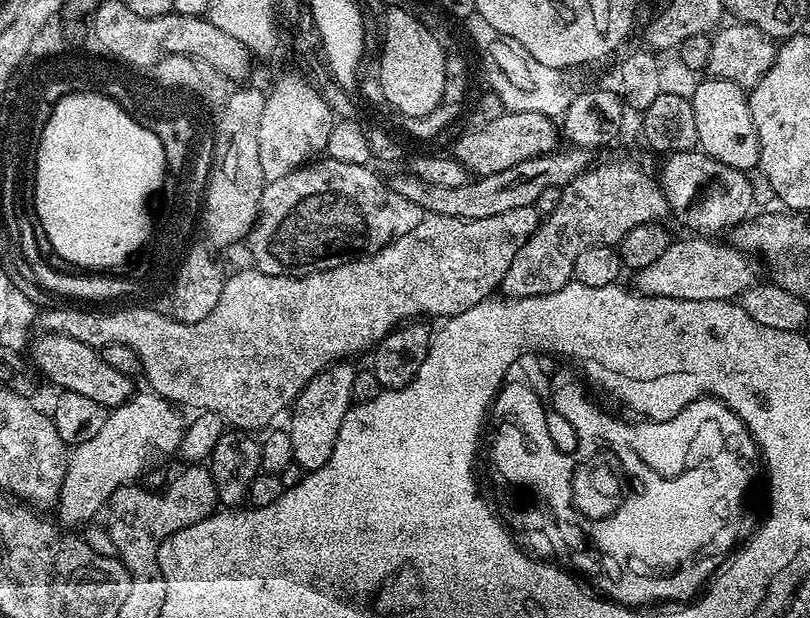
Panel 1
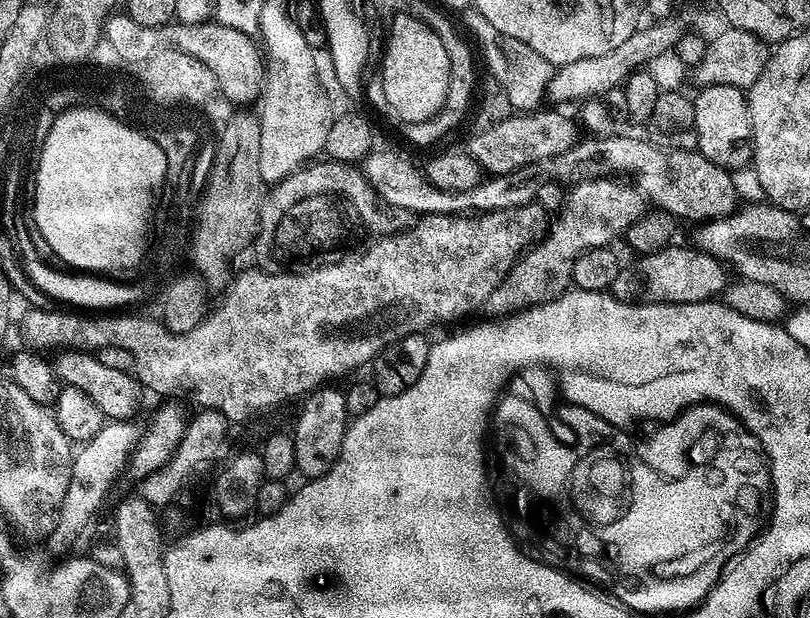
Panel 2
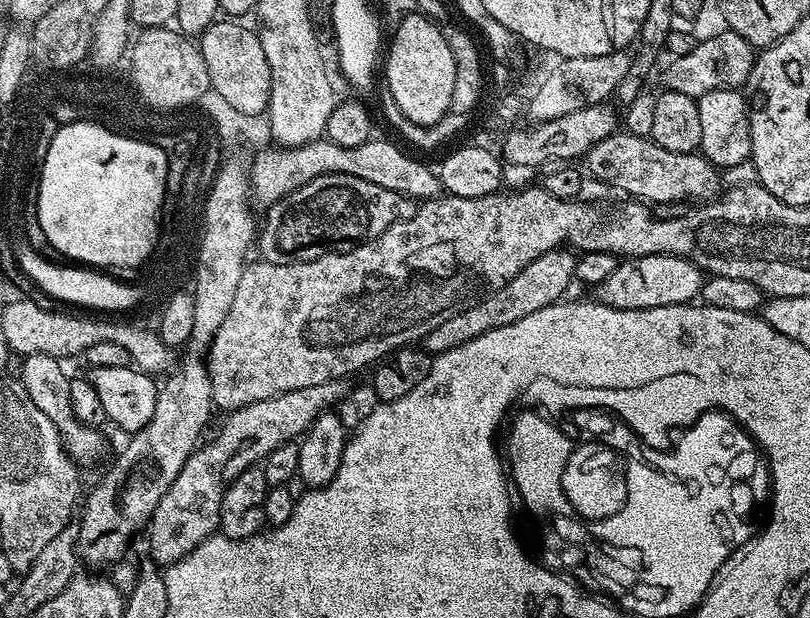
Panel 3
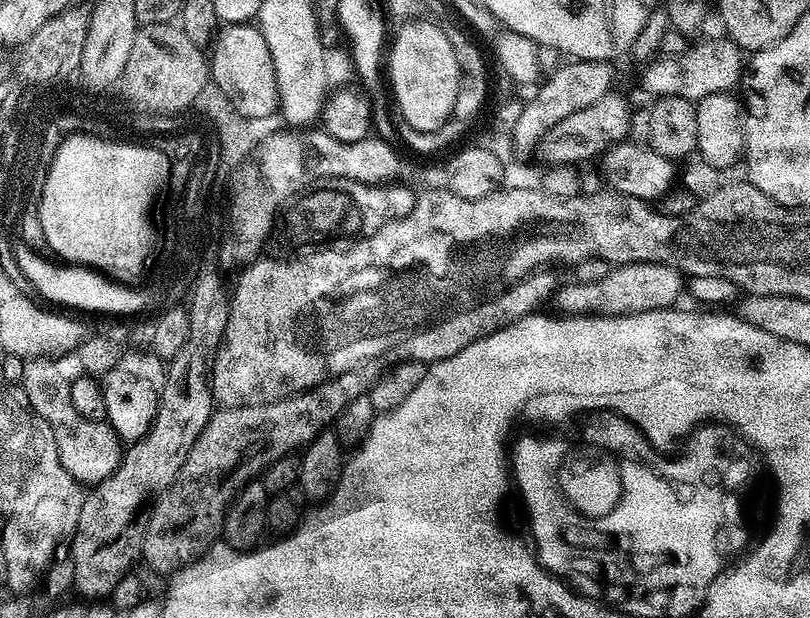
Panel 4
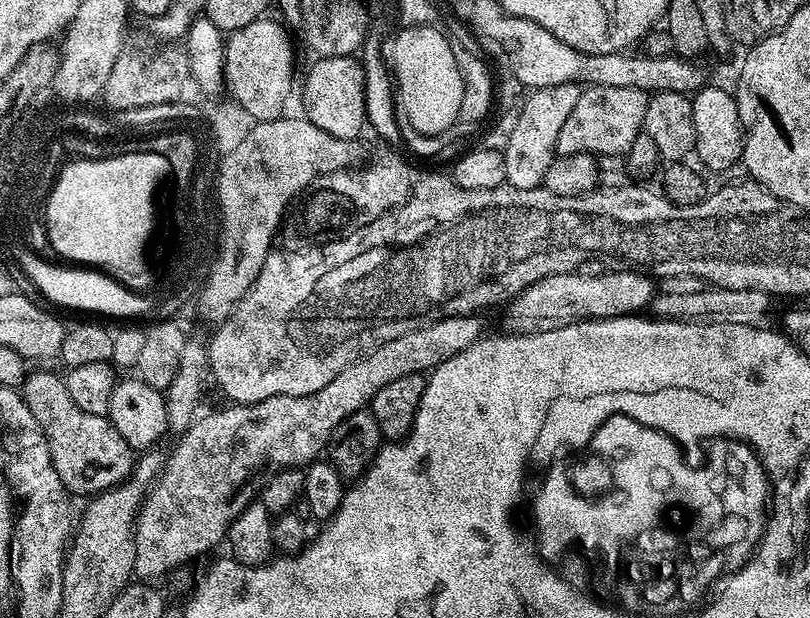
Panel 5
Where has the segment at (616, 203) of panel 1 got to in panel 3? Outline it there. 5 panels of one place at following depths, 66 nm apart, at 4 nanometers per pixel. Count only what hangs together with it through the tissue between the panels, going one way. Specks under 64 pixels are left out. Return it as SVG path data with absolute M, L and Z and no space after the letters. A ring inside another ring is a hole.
M563 247L542 254L542 258L534 258L534 262L525 266L509 284L502 286L502 290L490 294L482 303L454 314L454 318L446 318L442 326L434 326L434 330L430 330L426 337L427 351L432 354L449 352L466 342L474 342L474 338L482 338L482 334L490 330L510 326L518 322L518 318L526 318L526 314L534 314L546 306L557 303L563 297L560 295L567 290L568 283L573 283L576 261L577 257Z

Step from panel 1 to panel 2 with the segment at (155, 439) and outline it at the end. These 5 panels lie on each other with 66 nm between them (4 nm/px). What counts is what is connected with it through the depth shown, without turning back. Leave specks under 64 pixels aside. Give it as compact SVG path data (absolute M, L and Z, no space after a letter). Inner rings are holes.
M108 422L101 432L94 434L92 440L83 445L84 448L75 453L72 461L72 477L70 487L66 490L66 498L56 513L56 525L50 537L51 543L72 544L84 532L84 527L92 520L92 515L104 504L112 483L119 478L128 467L132 449L136 446L137 437L132 436L133 425L128 422Z

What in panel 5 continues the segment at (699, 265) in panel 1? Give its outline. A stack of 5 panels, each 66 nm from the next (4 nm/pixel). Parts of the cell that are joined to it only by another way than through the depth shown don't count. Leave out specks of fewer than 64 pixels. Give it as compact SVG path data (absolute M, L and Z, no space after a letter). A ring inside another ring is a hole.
M578 270L554 272L525 285L507 301L509 329L545 332L563 324L576 324L579 320L609 320L647 309L658 291L657 285L652 285L651 278L643 276L648 275L643 271L624 271L628 272L606 270L597 276L587 276Z

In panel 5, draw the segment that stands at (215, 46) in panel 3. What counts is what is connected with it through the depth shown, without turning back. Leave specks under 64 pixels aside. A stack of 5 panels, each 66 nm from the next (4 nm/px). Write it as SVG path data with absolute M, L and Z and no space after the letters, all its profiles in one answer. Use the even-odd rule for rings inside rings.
M261 18L231 33L224 41L224 65L228 67L228 81L225 84L234 91L249 112L256 113L263 120L281 119L288 91L292 88L292 46L287 34L274 21Z

